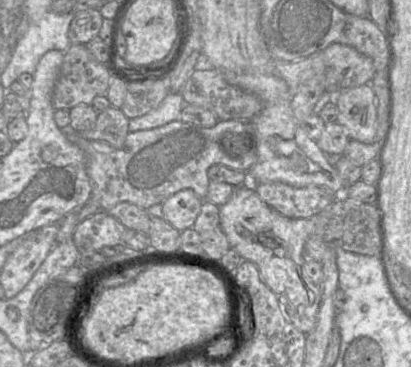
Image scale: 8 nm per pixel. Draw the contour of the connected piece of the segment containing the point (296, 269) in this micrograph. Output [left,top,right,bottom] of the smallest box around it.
[219,185,321,335]

